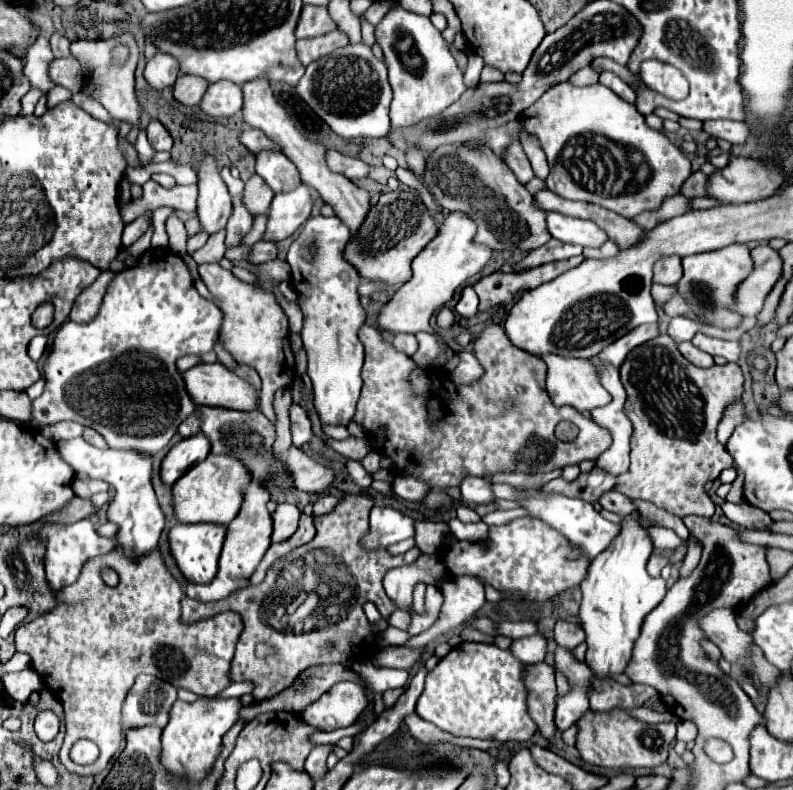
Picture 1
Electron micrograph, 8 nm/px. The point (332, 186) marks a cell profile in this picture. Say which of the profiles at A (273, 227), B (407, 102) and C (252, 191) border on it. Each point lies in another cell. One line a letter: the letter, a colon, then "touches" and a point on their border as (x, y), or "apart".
A: touches (307, 186)
B: apart
C: apart

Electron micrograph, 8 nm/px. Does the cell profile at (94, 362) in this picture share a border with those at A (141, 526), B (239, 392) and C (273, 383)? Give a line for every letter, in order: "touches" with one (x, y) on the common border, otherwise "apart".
A: touches (131, 450)
B: touches (187, 390)
C: touches (221, 321)

